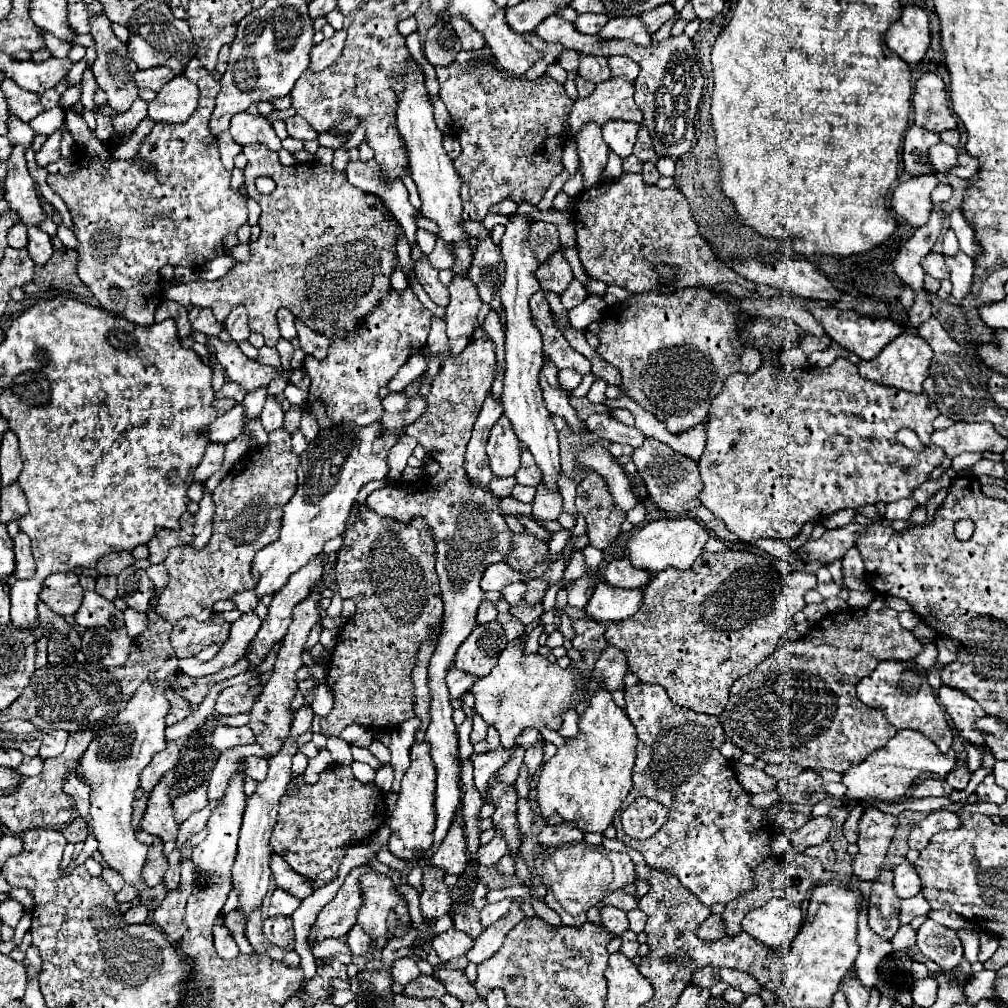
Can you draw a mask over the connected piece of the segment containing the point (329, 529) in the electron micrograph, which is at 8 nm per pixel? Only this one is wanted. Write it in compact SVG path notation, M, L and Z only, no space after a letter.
M378 424L372 426L342 426L342 430L324 430L308 444L300 456L298 488L286 504L286 516L282 518L280 536L256 552L252 562L252 576L256 580L254 592L258 598L276 594L288 580L288 576L312 558L316 558L324 542L344 534L350 506L356 500L358 490L372 480L382 480L388 474L386 456L388 450L400 440L402 434L382 434Z

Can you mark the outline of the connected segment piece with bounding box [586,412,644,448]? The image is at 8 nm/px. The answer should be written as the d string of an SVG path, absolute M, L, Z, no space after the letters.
M604 412L602 414L592 414L586 420L586 426L592 434L596 434L598 438L610 440L610 442L630 444L634 448L638 448L644 442L644 434L638 428L628 426L628 424L612 418L610 414L604 414Z

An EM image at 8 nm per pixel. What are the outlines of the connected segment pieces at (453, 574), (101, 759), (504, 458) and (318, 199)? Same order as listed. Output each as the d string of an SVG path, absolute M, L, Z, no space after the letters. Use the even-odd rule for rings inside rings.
M490 338L472 340L460 354L450 354L438 376L432 382L432 390L428 394L428 408L426 414L414 424L406 428L408 436L414 436L418 444L426 450L426 454L440 464L440 470L434 476L424 478L416 484L398 482L394 486L386 486L374 490L366 498L368 510L374 510L380 516L394 518L398 522L412 522L422 518L430 530L436 544L436 572L440 576L440 592L444 600L444 618L442 630L436 644L436 650L428 664L428 688L430 688L430 726L426 730L426 740L432 748L432 760L436 764L436 828L434 828L434 842L428 850L422 850L418 858L424 862L440 848L442 838L446 836L454 812L460 806L460 764L458 764L458 736L456 726L452 722L454 708L450 706L446 674L450 664L454 662L454 654L458 646L468 638L470 630L476 626L476 610L484 598L484 590L480 588L480 578L484 570L494 562L504 562L508 554L514 550L512 536L514 532L508 528L504 514L500 510L500 498L488 488L478 486L466 476L464 470L464 454L466 444L470 440L472 426L476 422L478 410L486 394L490 392L494 370L496 370L496 356L494 356L494 342Z
M182 670L172 672L166 680L146 680L140 684L140 688L130 696L126 708L112 718L102 732L94 736L88 750L80 758L82 776L86 782L90 782L92 794L90 794L90 826L94 830L94 836L100 842L100 854L110 864L114 872L118 872L126 884L134 886L138 890L138 900L148 910L156 910L164 896L166 886L148 886L142 880L142 866L146 862L146 846L136 840L134 828L132 828L132 802L134 792L140 788L140 772L150 764L152 756L166 748L164 738L164 718L170 710L168 692L180 694L180 690L174 688L176 678L184 676Z
M502 414L490 430L486 444L490 468L496 476L514 476L520 466L520 442L510 426L510 420Z
M250 144L242 150L248 158L248 164L244 168L246 178L246 190L248 196L252 196L260 208L260 238L250 244L252 248L252 260L250 262L238 262L234 270L230 270L224 278L218 278L214 282L208 280L194 280L188 284L170 284L164 290L164 296L168 300L174 300L182 306L202 306L210 308L214 316L224 322L224 318L230 314L230 308L236 304L246 306L248 310L248 324L252 332L260 332L266 338L268 346L276 346L276 340L280 338L278 324L276 324L276 310L288 308L294 316L302 318L306 326L314 328L316 332L322 332L326 336L340 336L344 338L346 332L354 330L358 322L370 312L370 306L386 294L390 288L390 274L396 260L396 222L388 216L384 204L380 198L372 194L364 194L362 190L354 188L344 172L336 172L332 166L322 166L318 162L306 162L296 166L282 166L278 160L278 154L274 150L266 150L262 144ZM270 176L276 182L276 190L268 196L262 196L256 190L256 178Z

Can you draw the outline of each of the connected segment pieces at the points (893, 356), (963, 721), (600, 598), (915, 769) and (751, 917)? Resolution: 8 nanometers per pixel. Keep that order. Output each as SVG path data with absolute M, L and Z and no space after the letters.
M902 334L898 338L894 338L884 350L882 354L878 354L878 358L870 360L870 362L860 362L858 364L858 372L864 380L872 380L876 384L882 386L894 386L898 390L906 390L910 394L922 394L922 382L928 376L928 364L932 358L932 350L930 346L916 334Z
M940 686L938 700L944 706L944 710L948 712L948 716L952 718L954 726L962 732L962 736L968 742L972 742L976 746L982 746L984 744L982 734L980 734L980 730L976 730L972 726L978 716L986 714L980 708L980 704L974 698L970 698L966 692L962 692L958 688L952 688L952 686Z
M604 582L596 584L592 598L588 600L584 612L596 622L618 622L626 620L642 604L642 590L622 590L610 588Z
M898 730L894 738L886 742L886 746L874 750L870 756L864 758L858 766L852 766L846 774L842 774L842 784L848 788L844 794L844 800L856 800L856 802L870 802L870 800L882 800L892 802L908 794L908 788L914 784L914 780L922 772L930 772L936 776L948 774L956 766L956 754L954 750L940 754L936 744L928 740L924 734L916 730Z
M770 900L764 906L752 910L742 920L742 930L766 944L778 948L792 942L802 926L802 910L786 900Z

